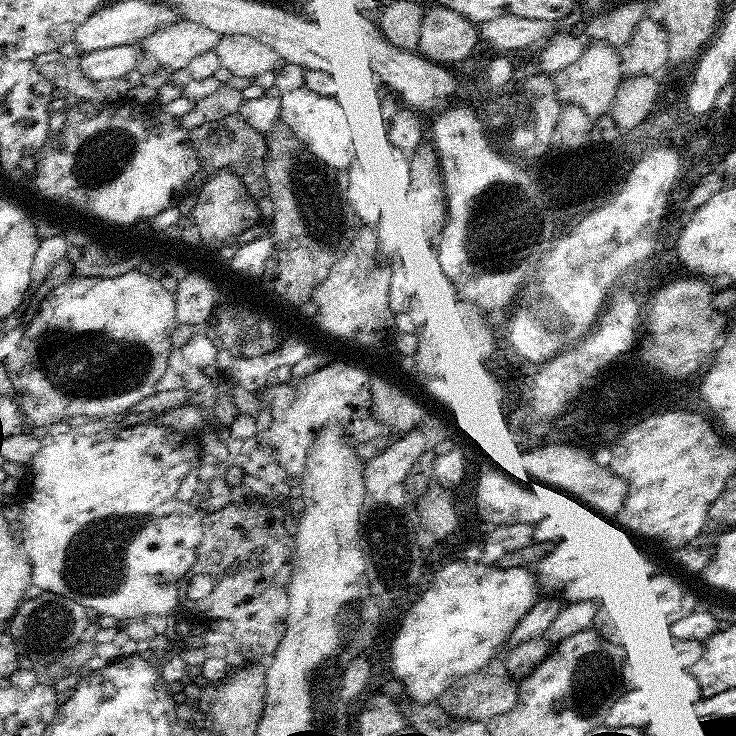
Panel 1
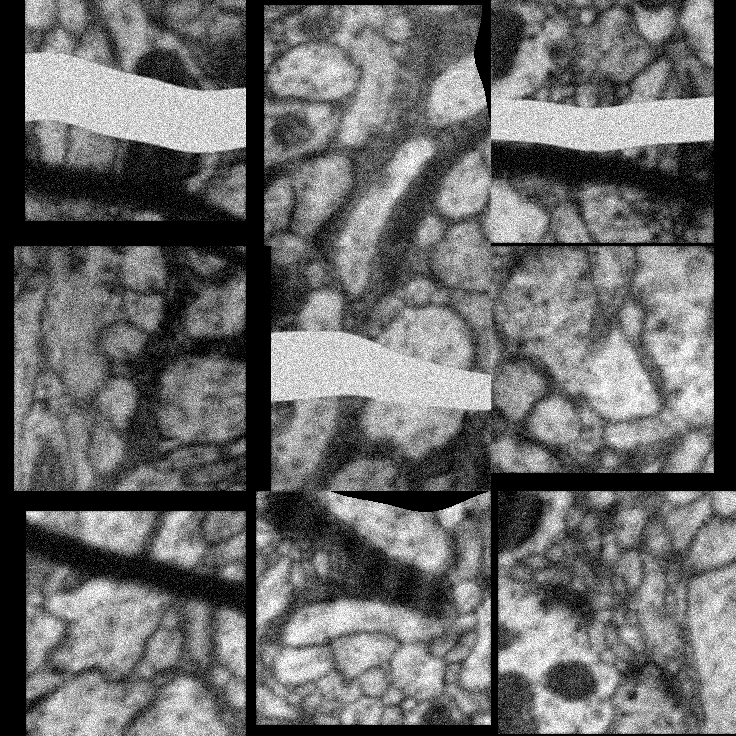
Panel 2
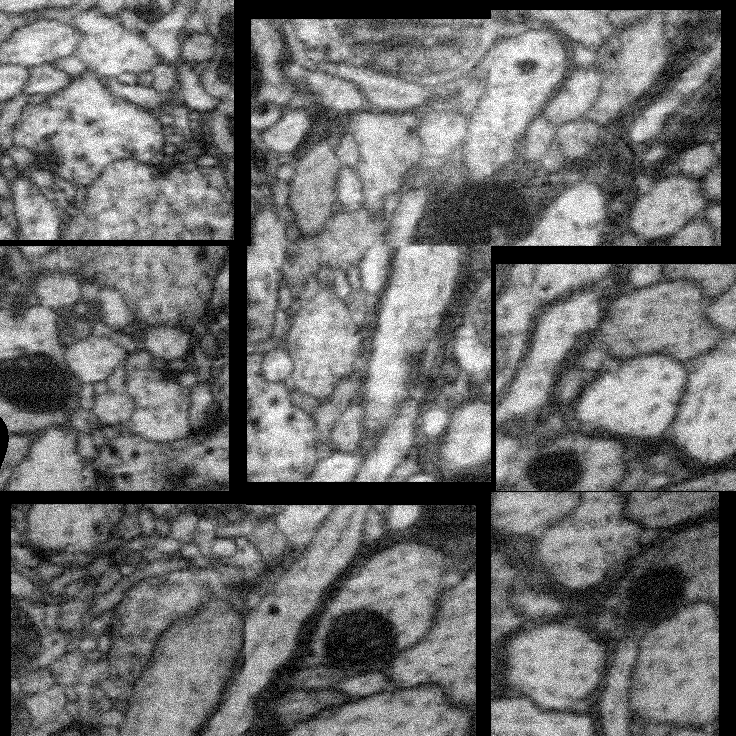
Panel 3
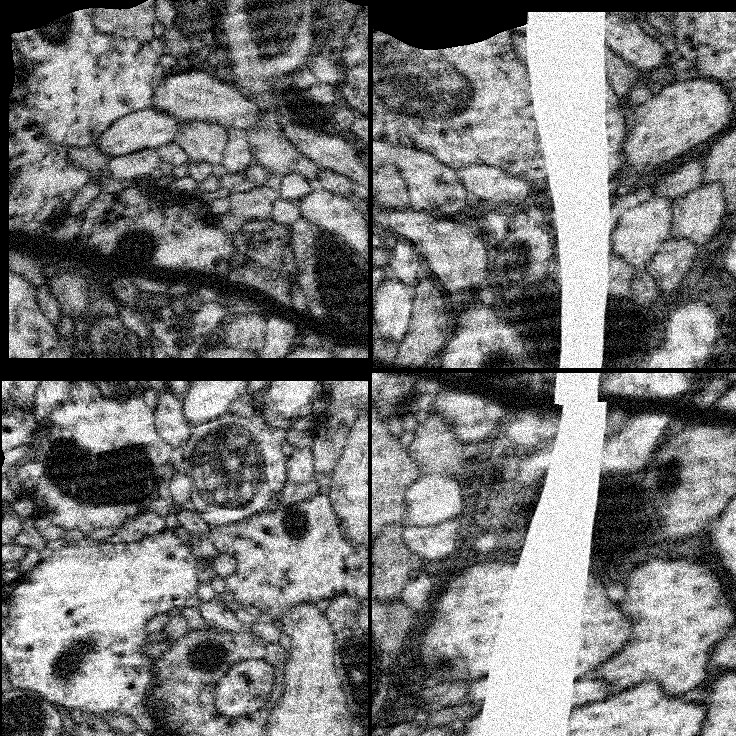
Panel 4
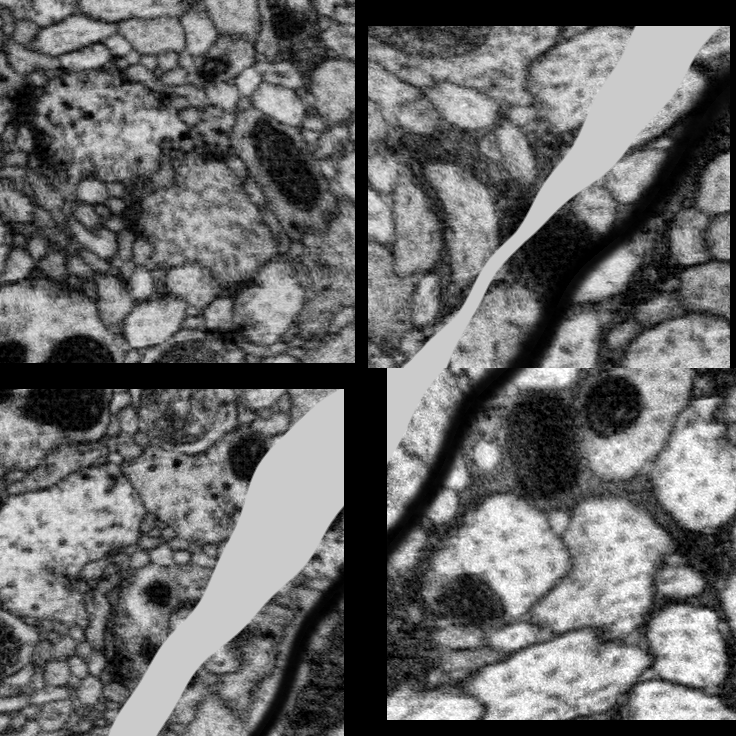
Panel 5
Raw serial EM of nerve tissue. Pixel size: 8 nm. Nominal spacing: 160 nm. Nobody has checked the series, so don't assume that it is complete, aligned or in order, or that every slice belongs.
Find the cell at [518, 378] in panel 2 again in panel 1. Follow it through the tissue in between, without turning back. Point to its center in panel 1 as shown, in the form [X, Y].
[400, 21]

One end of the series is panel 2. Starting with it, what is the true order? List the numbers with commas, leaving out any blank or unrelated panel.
2, 1, 4, 5, 3

